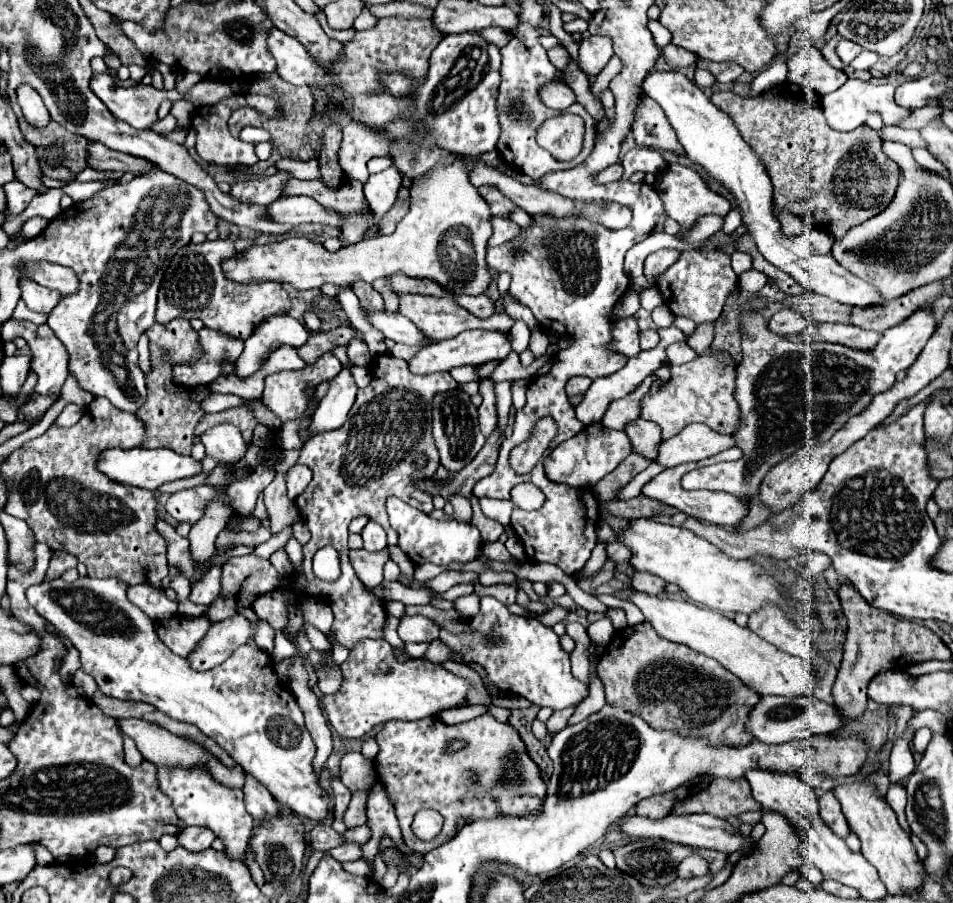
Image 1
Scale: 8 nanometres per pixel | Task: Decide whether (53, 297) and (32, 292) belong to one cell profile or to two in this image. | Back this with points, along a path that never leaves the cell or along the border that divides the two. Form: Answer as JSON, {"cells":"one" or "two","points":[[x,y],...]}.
{"cells":"one","points":[[52,298]]}

